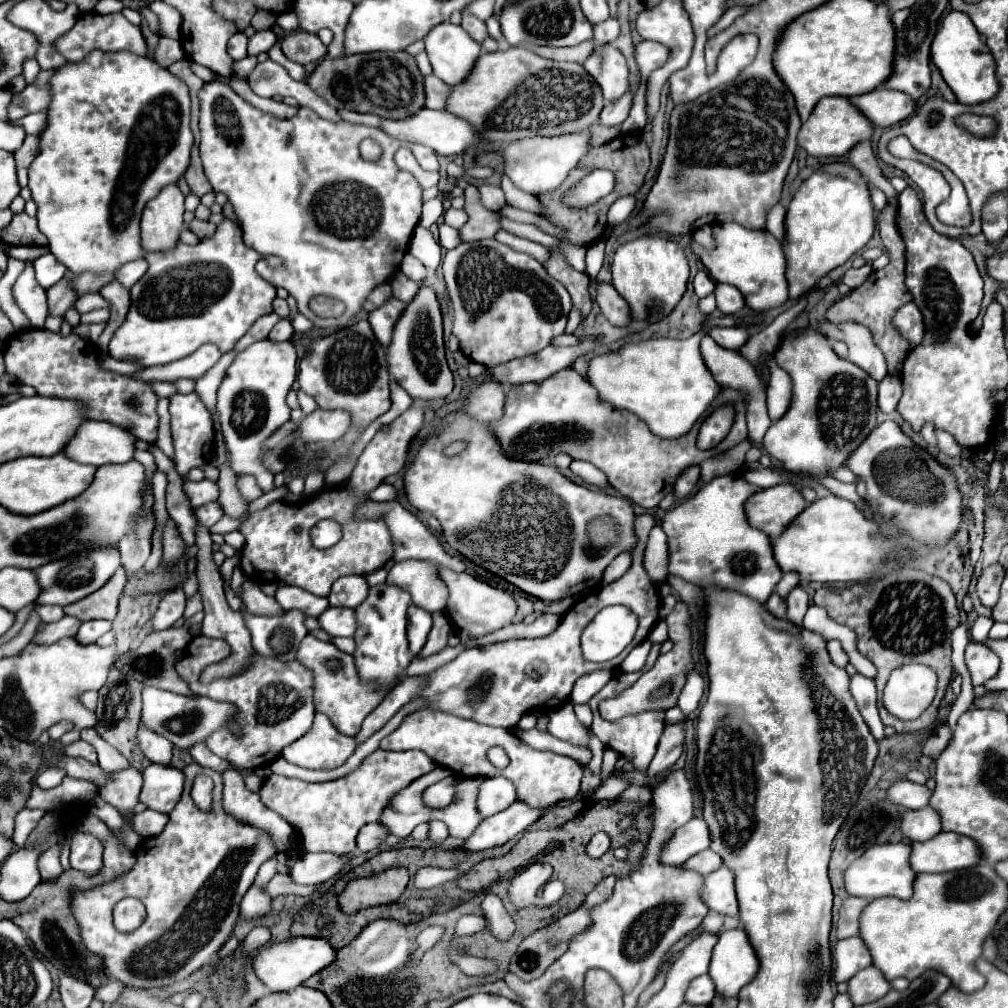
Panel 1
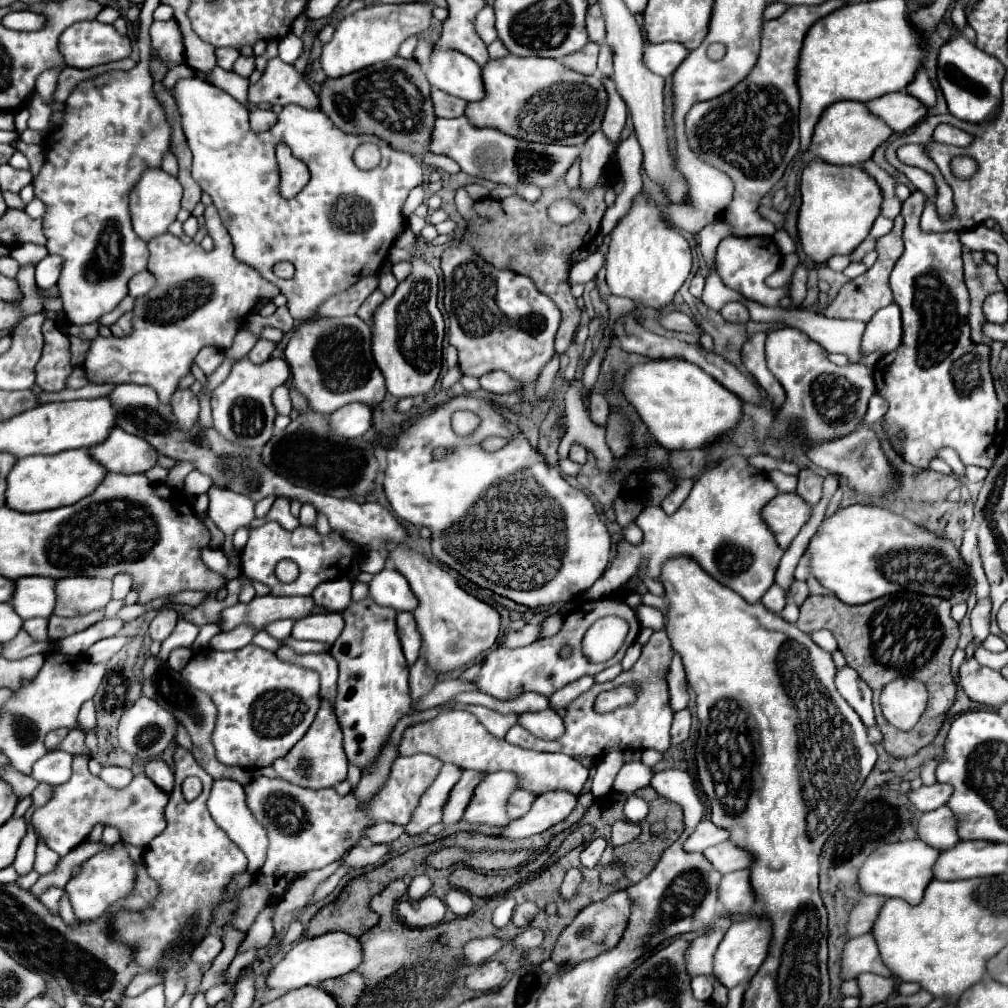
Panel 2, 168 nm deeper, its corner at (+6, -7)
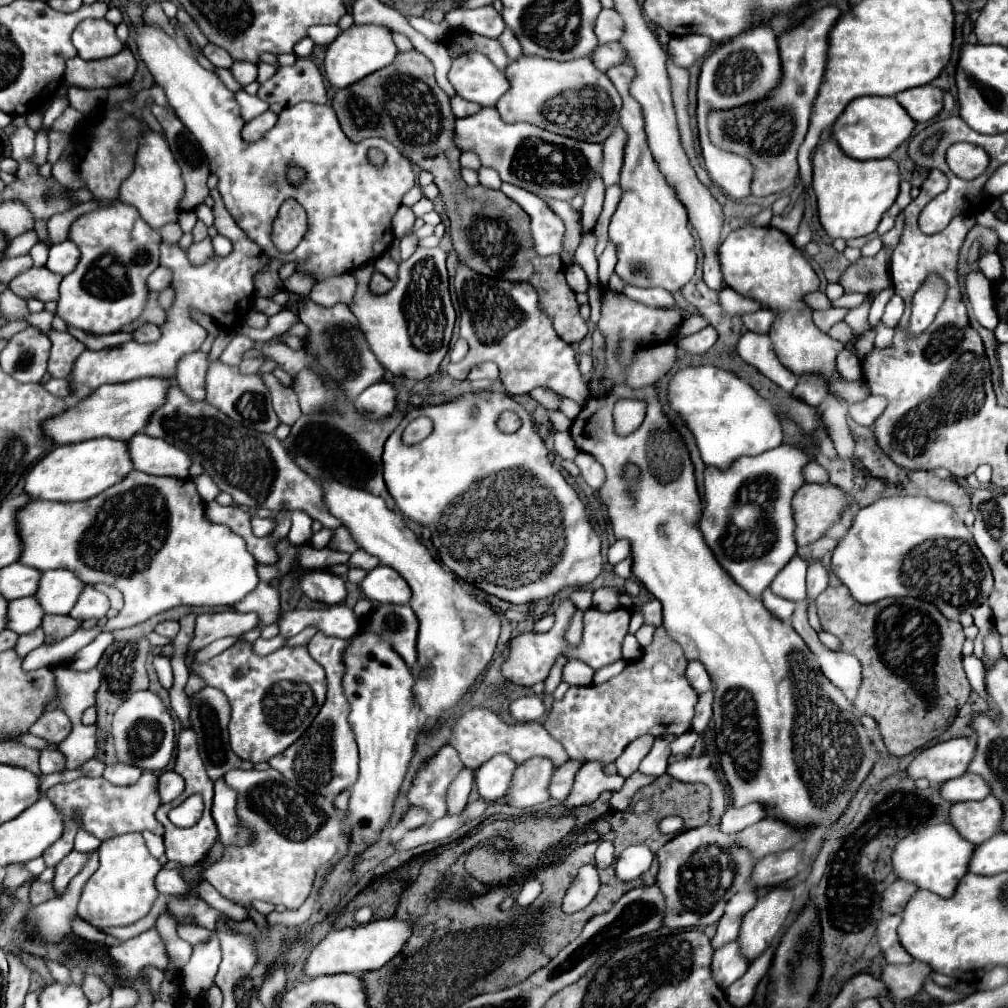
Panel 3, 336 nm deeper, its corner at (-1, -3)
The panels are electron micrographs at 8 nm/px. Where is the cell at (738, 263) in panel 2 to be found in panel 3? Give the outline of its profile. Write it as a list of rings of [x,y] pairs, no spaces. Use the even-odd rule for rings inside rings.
[[[741,227],[737,231],[731,231],[729,237],[721,243],[719,261],[725,283],[731,289],[739,291],[745,297],[753,297],[781,313],[781,317],[773,323],[773,329],[769,331],[773,349],[781,365],[785,365],[797,377],[805,373],[829,375],[829,393],[847,403],[859,403],[871,395],[865,379],[847,381],[839,375],[835,357],[843,349],[843,343],[833,341],[811,321],[811,309],[803,303],[803,295],[819,289],[819,277],[811,269],[807,257],[793,247],[789,235],[777,231],[775,227]]]

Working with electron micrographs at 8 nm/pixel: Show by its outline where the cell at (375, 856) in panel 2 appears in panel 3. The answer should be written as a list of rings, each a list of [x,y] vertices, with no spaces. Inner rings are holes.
[[[445,815],[437,821],[431,821],[431,823],[425,823],[421,827],[413,829],[413,831],[407,831],[399,841],[393,843],[393,847],[397,851],[407,851],[407,849],[419,847],[423,843],[445,839],[459,827],[461,827],[461,817],[459,815]]]

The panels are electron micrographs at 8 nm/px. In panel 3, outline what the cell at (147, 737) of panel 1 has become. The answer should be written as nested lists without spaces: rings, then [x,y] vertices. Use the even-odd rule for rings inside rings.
[[[163,771],[159,775],[159,795],[161,795],[161,801],[173,801],[175,797],[179,797],[185,789],[185,781],[179,773],[175,771]]]

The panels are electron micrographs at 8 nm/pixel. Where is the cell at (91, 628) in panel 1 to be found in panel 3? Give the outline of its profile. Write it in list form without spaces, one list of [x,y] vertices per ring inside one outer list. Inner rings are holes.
[[[131,471],[123,481],[115,483],[107,491],[93,499],[81,503],[49,503],[49,501],[29,501],[17,511],[17,533],[23,541],[23,553],[19,563],[39,563],[33,569],[67,569],[75,573],[83,583],[107,583],[121,589],[125,597],[125,607],[117,617],[107,619],[103,627],[77,629],[63,641],[45,643],[29,653],[23,661],[23,669],[57,667],[69,663],[69,657],[83,649],[103,631],[117,631],[133,627],[147,621],[149,617],[173,609],[177,605],[207,605],[207,607],[231,607],[247,593],[251,593],[259,579],[255,573],[255,559],[247,551],[243,537],[233,533],[225,525],[213,525],[205,517],[205,503],[199,497],[195,483],[191,479],[175,477],[155,477],[141,471]]]

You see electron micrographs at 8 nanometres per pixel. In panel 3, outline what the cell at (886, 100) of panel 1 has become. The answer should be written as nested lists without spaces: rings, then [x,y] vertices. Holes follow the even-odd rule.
[[[921,85],[921,87],[901,91],[895,95],[895,99],[917,123],[925,123],[933,119],[943,109],[941,89],[933,85]]]

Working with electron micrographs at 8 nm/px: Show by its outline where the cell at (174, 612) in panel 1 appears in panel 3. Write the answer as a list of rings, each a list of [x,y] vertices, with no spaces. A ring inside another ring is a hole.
[[[163,621],[163,623],[159,623],[159,625],[155,627],[155,633],[173,639],[173,637],[179,633],[179,623],[177,623],[177,621]]]

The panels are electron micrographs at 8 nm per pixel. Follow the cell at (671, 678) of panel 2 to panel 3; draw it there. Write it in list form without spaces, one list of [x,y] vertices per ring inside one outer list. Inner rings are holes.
[[[689,661],[687,665],[687,671],[685,671],[689,683],[693,685],[695,693],[705,693],[705,691],[711,691],[711,681],[709,681],[709,675],[705,673],[705,667],[699,663],[699,661]]]

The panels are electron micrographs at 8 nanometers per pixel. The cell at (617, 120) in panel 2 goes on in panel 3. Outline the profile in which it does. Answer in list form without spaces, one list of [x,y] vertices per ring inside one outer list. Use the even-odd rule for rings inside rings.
[[[619,127],[603,141],[603,165],[601,165],[601,177],[605,177],[605,185],[613,185],[619,181],[619,173],[623,167],[623,155],[625,155],[625,143],[627,133]]]

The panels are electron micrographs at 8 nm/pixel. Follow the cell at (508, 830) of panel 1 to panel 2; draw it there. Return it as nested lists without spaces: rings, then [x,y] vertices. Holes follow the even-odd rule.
[[[562,789],[542,793],[534,801],[532,809],[524,817],[520,817],[516,821],[510,821],[500,835],[508,837],[508,839],[538,835],[538,833],[546,831],[548,827],[564,821],[574,811],[576,801],[578,801],[578,795],[566,793]]]

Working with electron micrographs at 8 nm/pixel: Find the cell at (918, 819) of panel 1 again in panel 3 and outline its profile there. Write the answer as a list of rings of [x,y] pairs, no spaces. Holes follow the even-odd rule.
[[[987,797],[983,801],[963,801],[955,803],[949,809],[949,825],[957,829],[957,833],[979,845],[997,833],[997,825],[1001,819],[1001,803],[995,797]]]

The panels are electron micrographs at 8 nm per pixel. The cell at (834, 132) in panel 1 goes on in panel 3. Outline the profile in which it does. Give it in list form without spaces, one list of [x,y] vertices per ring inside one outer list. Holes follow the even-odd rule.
[[[857,97],[835,121],[831,137],[851,159],[883,159],[909,139],[913,127],[913,119],[905,115],[905,109],[901,109],[895,97]]]

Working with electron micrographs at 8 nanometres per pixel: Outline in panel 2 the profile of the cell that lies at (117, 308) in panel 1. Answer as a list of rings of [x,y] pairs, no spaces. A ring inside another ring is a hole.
[[[132,311],[124,313],[124,315],[120,317],[120,321],[110,327],[110,329],[112,329],[112,335],[114,335],[114,337],[126,337],[126,335],[130,335],[130,333],[132,333],[132,317],[134,317]]]

